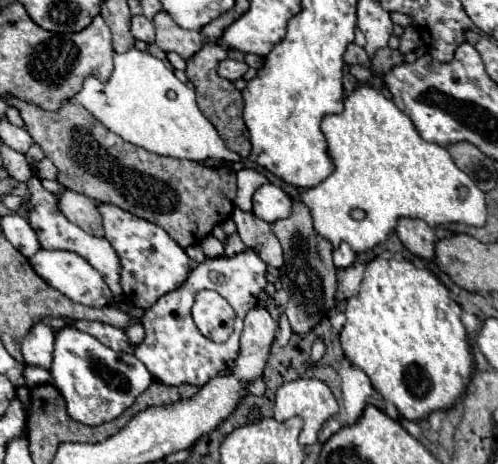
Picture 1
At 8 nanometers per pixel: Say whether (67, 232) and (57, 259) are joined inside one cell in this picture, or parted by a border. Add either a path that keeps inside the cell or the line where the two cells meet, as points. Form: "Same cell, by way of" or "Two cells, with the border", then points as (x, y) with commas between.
Two cells, with the border (42, 249), (75, 252), (78, 256), (84, 258), (90, 266), (93, 266), (100, 272), (104, 277), (104, 282), (108, 284), (115, 297)

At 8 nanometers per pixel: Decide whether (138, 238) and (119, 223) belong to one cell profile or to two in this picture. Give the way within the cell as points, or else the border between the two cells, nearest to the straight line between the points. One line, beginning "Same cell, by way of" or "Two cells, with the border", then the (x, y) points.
Same cell, by way of (126, 243)

